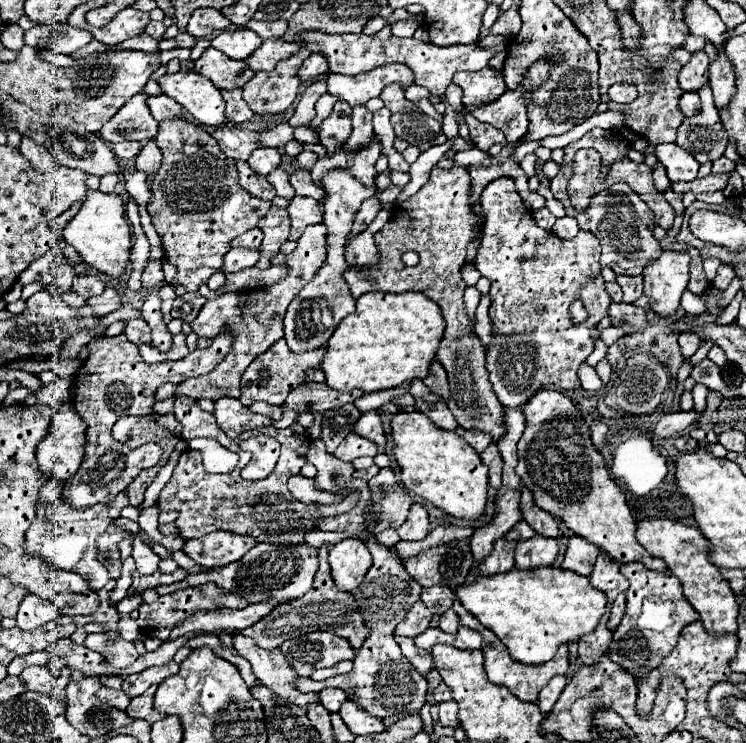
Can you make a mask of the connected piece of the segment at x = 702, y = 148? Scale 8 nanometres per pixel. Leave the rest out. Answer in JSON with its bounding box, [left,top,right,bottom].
[677,86,727,164]

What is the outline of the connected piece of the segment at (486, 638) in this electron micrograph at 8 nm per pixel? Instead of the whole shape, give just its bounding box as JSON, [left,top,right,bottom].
[453,602,569,702]

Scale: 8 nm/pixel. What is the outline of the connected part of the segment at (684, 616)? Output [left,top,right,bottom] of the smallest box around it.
[609,562,699,678]

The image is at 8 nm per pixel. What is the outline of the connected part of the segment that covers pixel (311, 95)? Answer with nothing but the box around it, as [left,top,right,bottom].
[289,80,327,128]

